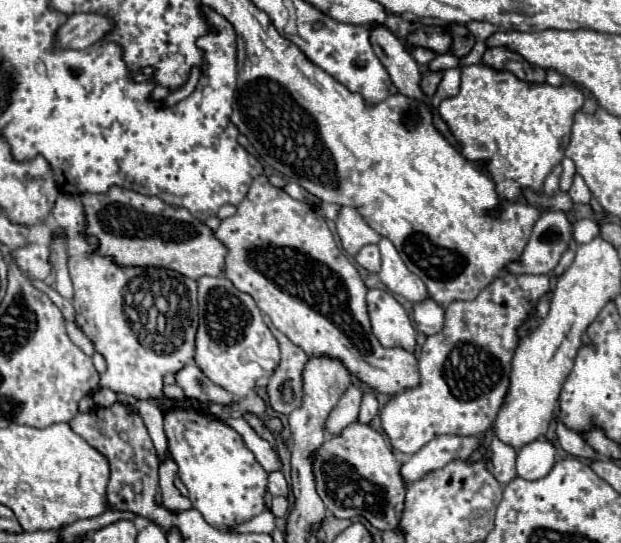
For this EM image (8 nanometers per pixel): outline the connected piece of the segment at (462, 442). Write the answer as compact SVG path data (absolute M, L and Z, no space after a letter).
M436 436L402 464L402 478L406 484L412 484L416 478L438 470L456 458L468 458L480 446L482 440L476 436Z

